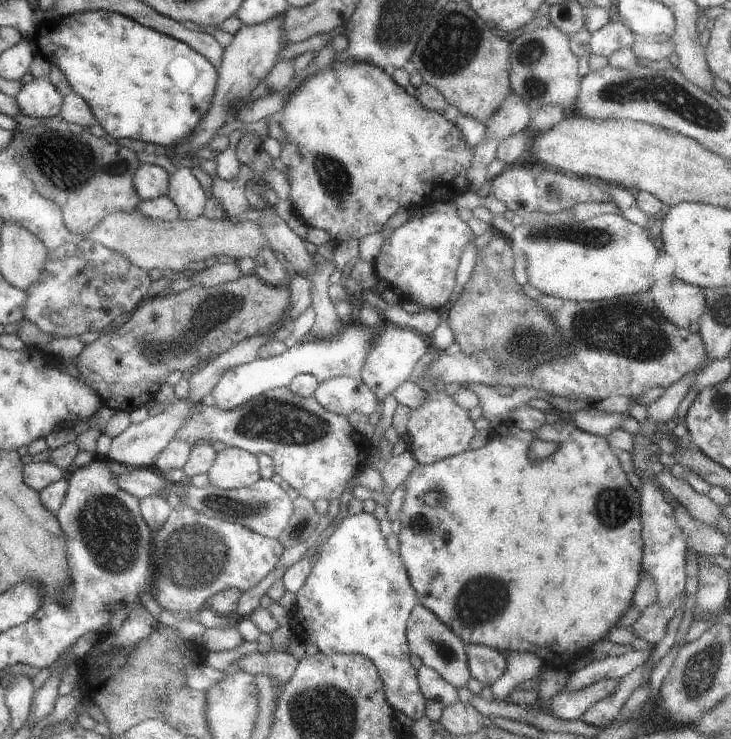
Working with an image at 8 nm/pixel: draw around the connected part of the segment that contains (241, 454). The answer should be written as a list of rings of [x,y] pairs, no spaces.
[[[237,447],[216,452],[206,476],[209,485],[220,489],[248,487],[260,478],[256,456]]]

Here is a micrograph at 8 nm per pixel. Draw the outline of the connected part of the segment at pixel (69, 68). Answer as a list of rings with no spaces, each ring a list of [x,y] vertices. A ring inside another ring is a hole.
[[[102,10],[75,11],[39,22],[33,36],[38,53],[58,67],[71,91],[84,98],[108,139],[131,138],[172,148],[200,125],[208,109],[216,85],[214,64],[187,43],[140,25],[122,14]]]

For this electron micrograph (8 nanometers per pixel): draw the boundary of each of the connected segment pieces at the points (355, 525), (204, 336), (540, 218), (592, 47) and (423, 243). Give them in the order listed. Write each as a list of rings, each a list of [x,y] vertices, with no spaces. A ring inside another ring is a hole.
[[[363,510],[354,515],[341,512],[333,518],[324,534],[325,538],[315,553],[307,578],[301,588],[294,592],[295,604],[286,613],[285,622],[295,639],[302,643],[313,642],[325,656],[357,653],[367,657],[380,676],[387,704],[414,721],[424,713],[424,696],[418,689],[416,670],[408,659],[410,652],[406,641],[406,622],[417,600],[405,567],[398,555],[387,549],[385,538],[379,533],[378,520],[371,513]]]
[[[253,274],[250,276],[240,276],[234,281],[226,282],[223,284],[218,284],[217,286],[212,287],[202,287],[201,285],[194,285],[185,290],[167,293],[162,292],[154,297],[142,300],[139,305],[137,305],[130,313],[131,315],[121,326],[109,330],[109,332],[98,333],[97,338],[91,343],[84,345],[83,350],[74,358],[76,360],[75,367],[77,372],[79,372],[79,382],[90,386],[102,400],[103,405],[112,408],[115,411],[126,411],[129,413],[133,409],[145,405],[148,401],[153,398],[156,390],[165,383],[165,378],[170,372],[178,370],[181,373],[186,370],[190,370],[194,365],[197,365],[205,356],[209,354],[218,355],[220,352],[223,352],[225,349],[228,349],[229,346],[235,345],[236,342],[239,342],[242,338],[247,338],[249,335],[254,335],[260,333],[263,329],[266,329],[268,326],[271,326],[276,320],[277,317],[280,317],[281,313],[284,313],[285,307],[288,305],[289,291],[288,287],[285,285],[281,286],[271,286],[265,284],[257,275]]]
[[[528,212],[522,216],[519,226],[513,227],[507,235],[515,256],[523,254],[527,260],[527,284],[537,288],[544,295],[559,297],[568,301],[601,301],[635,293],[647,293],[653,279],[651,268],[658,250],[649,237],[648,229],[639,227],[617,213],[604,213],[581,222],[565,222],[553,225],[553,214]]]
[[[609,21],[605,26],[592,32],[587,40],[590,54],[605,56],[620,53],[636,39],[634,34],[621,22]]]
[[[453,200],[445,201],[445,202],[434,202],[428,204],[431,207],[431,210],[427,212],[427,214],[423,214],[423,216],[419,216],[419,218],[411,218],[411,220],[406,221],[402,226],[399,228],[395,228],[391,230],[389,233],[386,233],[384,236],[383,242],[380,245],[379,252],[377,256],[374,257],[372,262],[372,272],[373,272],[373,280],[383,279],[387,282],[387,288],[397,289],[400,292],[401,300],[407,300],[416,304],[419,309],[424,311],[427,310],[439,310],[441,306],[443,306],[447,302],[447,298],[452,293],[453,284],[455,284],[455,268],[459,264],[459,256],[461,256],[461,252],[463,252],[463,248],[467,246],[468,242],[471,242],[474,238],[474,234],[470,231],[470,228],[463,222],[456,214],[456,208],[453,203]]]

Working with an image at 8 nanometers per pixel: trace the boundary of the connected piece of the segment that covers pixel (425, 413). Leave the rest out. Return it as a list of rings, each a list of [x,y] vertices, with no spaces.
[[[445,392],[427,393],[421,406],[411,409],[406,420],[408,449],[416,462],[424,465],[465,451],[475,432],[473,421],[469,419],[469,411],[457,406]]]

